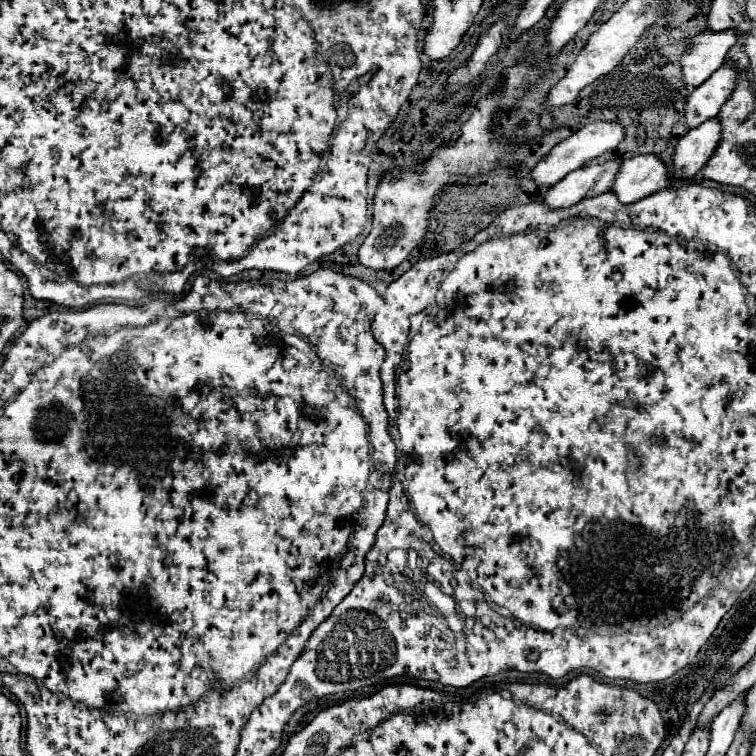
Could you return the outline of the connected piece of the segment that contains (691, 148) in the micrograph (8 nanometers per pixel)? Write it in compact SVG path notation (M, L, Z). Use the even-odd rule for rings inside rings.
M717 119L705 121L683 135L673 155L673 177L691 179L709 161L721 139L721 125Z

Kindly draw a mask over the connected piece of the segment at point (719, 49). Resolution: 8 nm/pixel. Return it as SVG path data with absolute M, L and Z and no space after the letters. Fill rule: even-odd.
M705 31L695 35L679 59L685 87L699 87L707 81L723 65L725 55L733 45L735 31Z

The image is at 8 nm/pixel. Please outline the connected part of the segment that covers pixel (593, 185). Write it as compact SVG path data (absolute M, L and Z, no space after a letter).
M605 161L599 165L581 167L561 179L557 185L551 185L541 201L547 209L563 209L575 205L585 197L607 193L615 181L619 167L619 161Z

